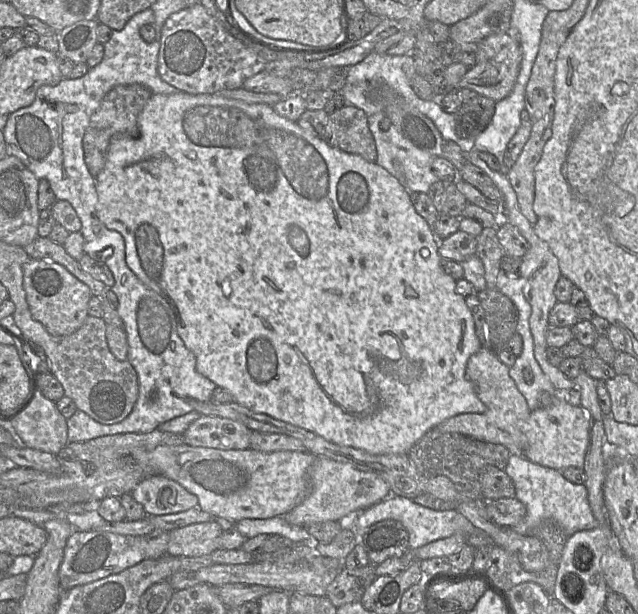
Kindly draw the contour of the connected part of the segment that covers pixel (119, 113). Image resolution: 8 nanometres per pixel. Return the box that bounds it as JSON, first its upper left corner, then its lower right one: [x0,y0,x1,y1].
[83,84,152,177]

